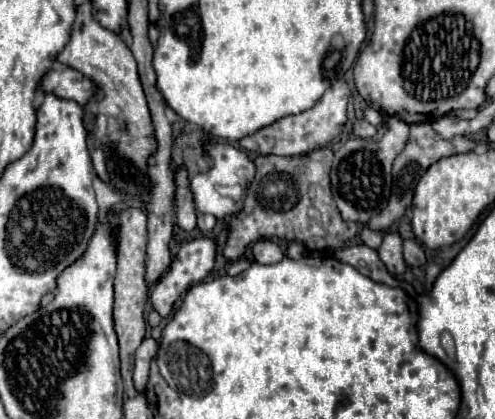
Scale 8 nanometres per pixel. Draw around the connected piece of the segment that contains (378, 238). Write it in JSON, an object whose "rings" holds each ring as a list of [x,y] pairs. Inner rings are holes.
{"rings":[[[365,227],[363,231],[361,231],[361,239],[363,239],[363,243],[367,245],[367,247],[371,247],[371,249],[379,249],[381,247],[381,243],[383,243],[383,233],[381,231],[371,231],[369,227]]]}

